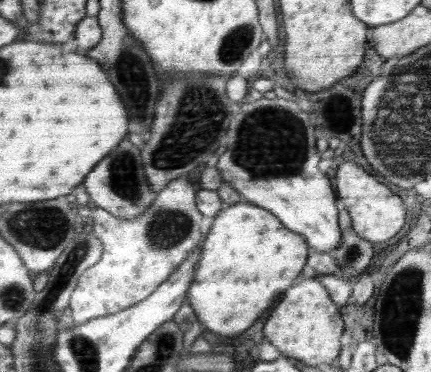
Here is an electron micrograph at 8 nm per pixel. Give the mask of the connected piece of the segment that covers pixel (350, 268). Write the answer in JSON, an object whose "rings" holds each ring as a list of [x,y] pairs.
{"rings":[[[342,206],[339,217],[343,241],[341,247],[335,248],[331,254],[338,265],[337,275],[347,282],[354,282],[368,270],[373,255],[377,255],[377,253],[373,253],[376,245],[359,237],[352,230],[350,215]]]}

